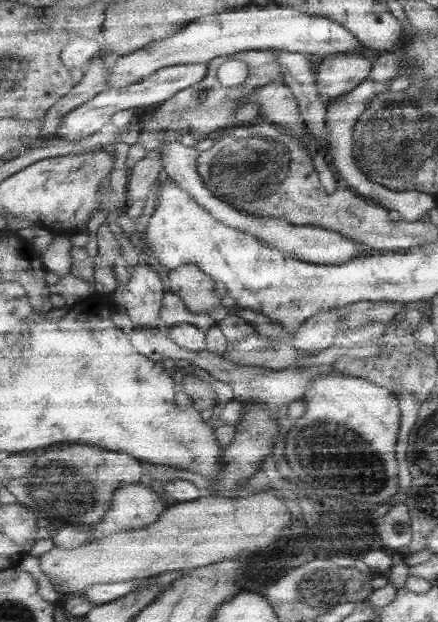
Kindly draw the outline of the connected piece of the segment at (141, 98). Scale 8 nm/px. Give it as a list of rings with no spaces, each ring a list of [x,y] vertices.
[[[182,64],[182,66],[170,66],[166,70],[158,70],[156,74],[152,74],[150,78],[146,78],[144,82],[138,82],[134,86],[126,86],[126,88],[108,88],[106,92],[98,94],[96,98],[92,98],[90,102],[86,102],[84,106],[80,106],[78,110],[72,110],[60,130],[58,130],[58,138],[60,140],[68,140],[68,142],[82,142],[88,136],[100,132],[104,126],[108,126],[114,118],[114,114],[122,112],[122,110],[132,110],[132,108],[144,108],[144,106],[162,106],[166,104],[170,98],[174,98],[178,92],[200,84],[210,72],[208,64]]]

